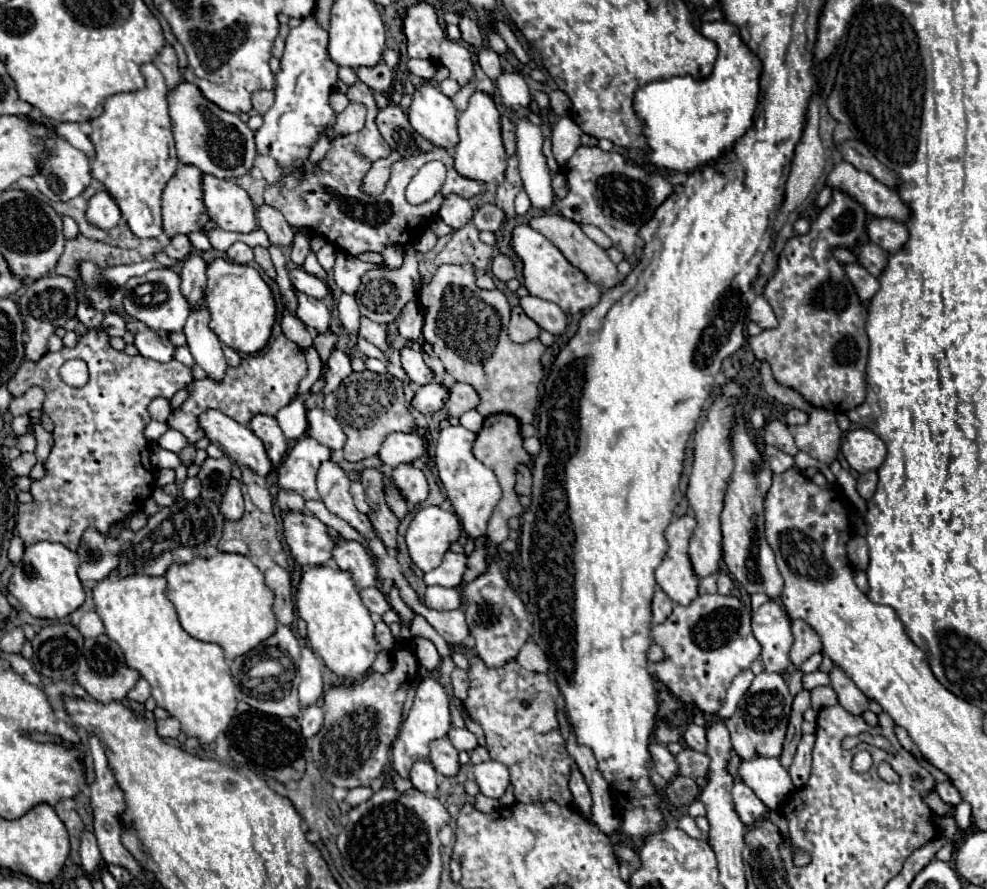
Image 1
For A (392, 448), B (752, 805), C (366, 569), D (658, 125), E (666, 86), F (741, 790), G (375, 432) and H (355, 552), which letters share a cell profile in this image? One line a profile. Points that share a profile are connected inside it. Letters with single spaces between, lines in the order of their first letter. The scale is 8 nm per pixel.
A
B F
C H
D E
G

